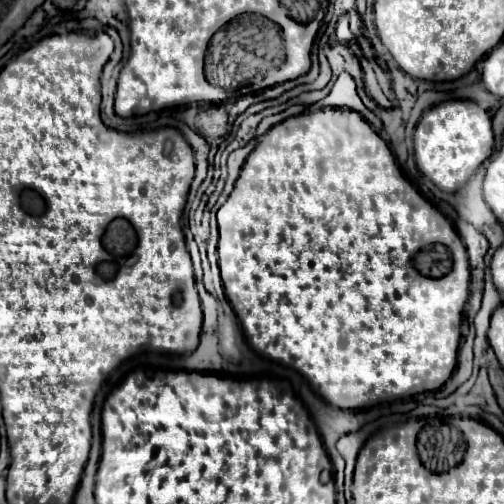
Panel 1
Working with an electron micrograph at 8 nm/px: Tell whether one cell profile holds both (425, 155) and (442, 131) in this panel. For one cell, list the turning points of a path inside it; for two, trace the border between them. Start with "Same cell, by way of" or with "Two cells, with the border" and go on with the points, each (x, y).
Same cell, by way of (432, 144)

